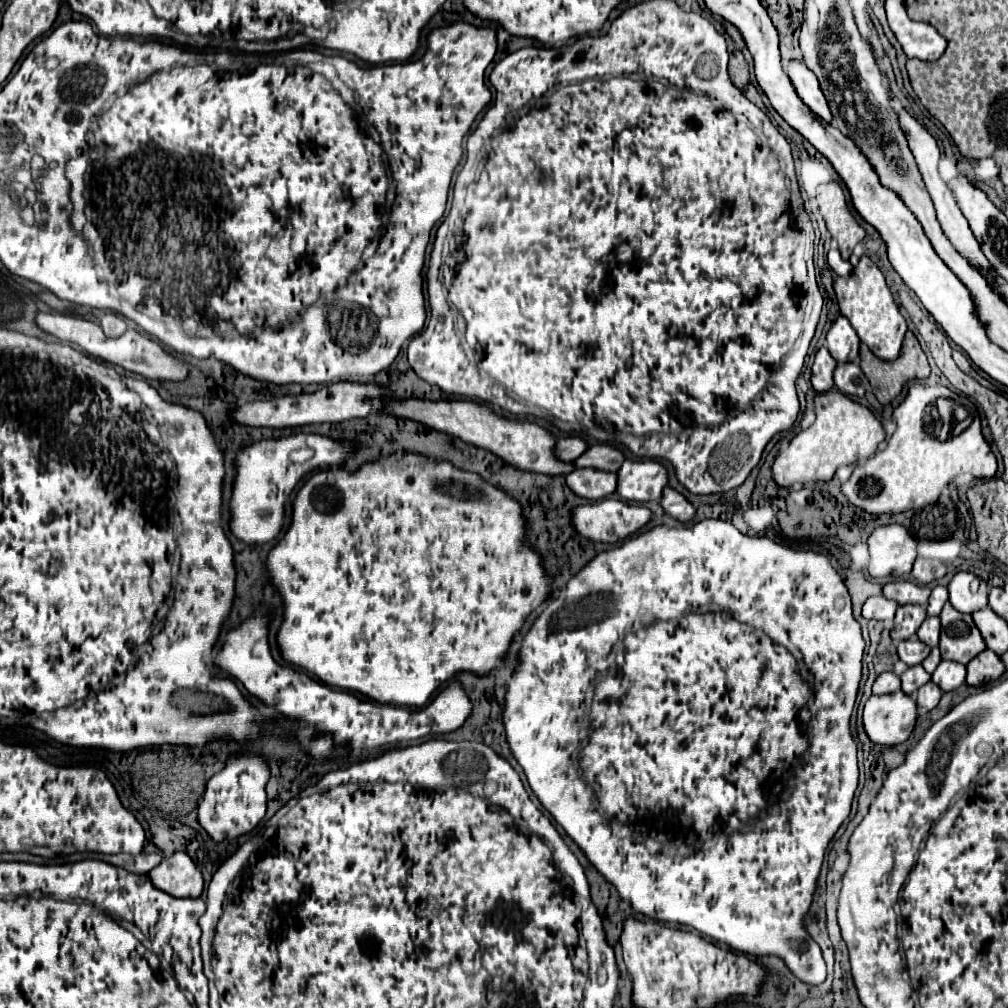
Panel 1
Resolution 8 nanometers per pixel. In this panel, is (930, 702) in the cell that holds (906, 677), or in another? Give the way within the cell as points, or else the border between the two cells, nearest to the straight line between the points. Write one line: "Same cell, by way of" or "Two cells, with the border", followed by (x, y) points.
Two cells, with the border (913, 696), (914, 693), (919, 688), (921, 688), (921, 686), (923, 686), (923, 684), (926, 684), (929, 680), (932, 680)

